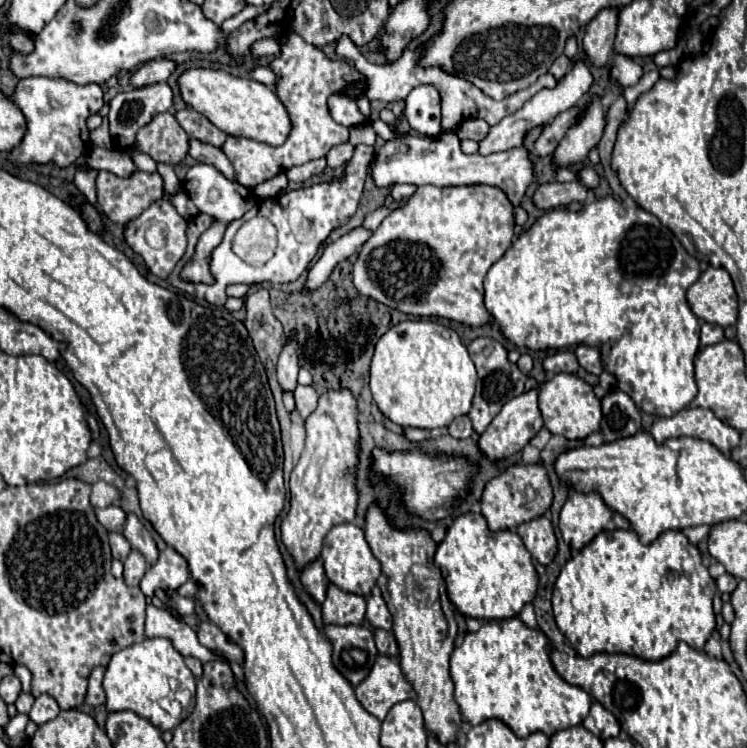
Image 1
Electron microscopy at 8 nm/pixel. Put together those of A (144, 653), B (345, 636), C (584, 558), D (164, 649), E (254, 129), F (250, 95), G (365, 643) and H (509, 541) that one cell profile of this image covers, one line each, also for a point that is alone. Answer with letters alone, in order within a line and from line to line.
A D
B G
C
E F
H

